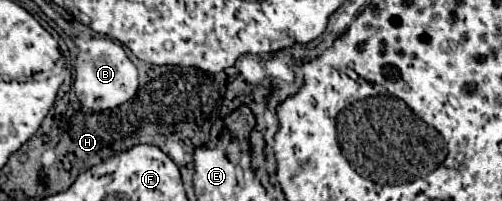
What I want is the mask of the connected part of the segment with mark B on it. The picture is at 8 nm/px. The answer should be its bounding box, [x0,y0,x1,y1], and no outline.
[74,37,138,111]

